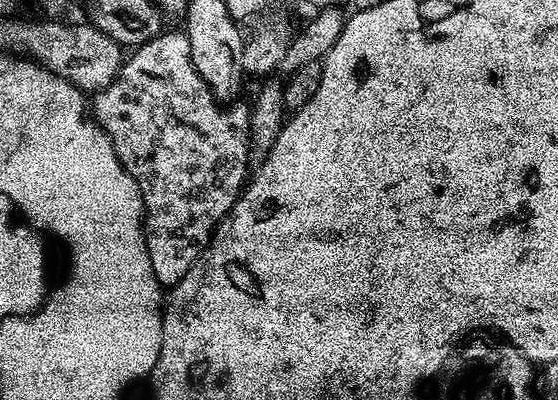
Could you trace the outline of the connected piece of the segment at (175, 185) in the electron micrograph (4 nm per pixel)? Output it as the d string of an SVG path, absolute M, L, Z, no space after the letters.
M164 31L152 41L147 41L144 45L138 46L132 53L135 54L132 57L130 54L124 60L123 68L119 70L119 76L114 81L110 81L104 89L100 89L94 94L93 109L95 105L95 113L93 112L93 117L109 135L117 159L122 163L124 171L139 185L139 190L143 196L147 254L153 275L157 275L160 285L173 287L187 274L189 267L193 267L193 263L203 254L204 249L211 244L211 234L215 232L219 222L230 214L231 208L235 206L235 200L239 197L245 182L248 180L247 156L251 157L253 153L250 137L251 110L246 104L243 106L239 105L240 103L231 103L226 107L221 107L220 102L215 100L215 94L207 86L205 79L201 79L201 75L193 67L186 32L170 33L170 31Z

